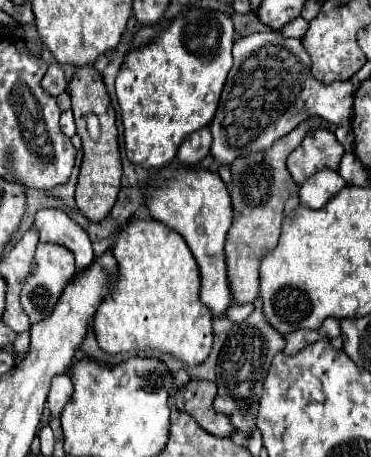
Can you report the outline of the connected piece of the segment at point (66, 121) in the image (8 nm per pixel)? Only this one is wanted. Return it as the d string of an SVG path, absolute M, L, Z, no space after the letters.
M64 111L64 113L62 113L62 117L60 117L60 127L62 127L62 133L64 133L66 137L72 137L72 135L76 133L72 111Z

